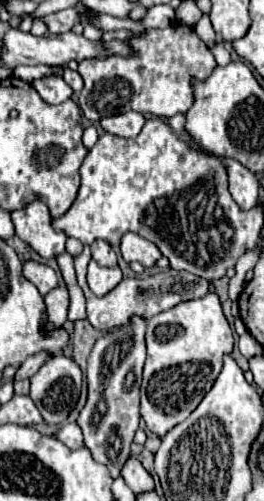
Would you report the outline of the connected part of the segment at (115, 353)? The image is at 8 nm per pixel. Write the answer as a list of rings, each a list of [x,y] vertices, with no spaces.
[[[133,315],[129,325],[115,327],[105,333],[95,345],[87,361],[89,397],[79,415],[79,427],[85,435],[85,447],[93,459],[103,463],[111,477],[117,479],[129,459],[129,447],[139,427],[139,379],[145,363],[145,329],[147,319]]]

